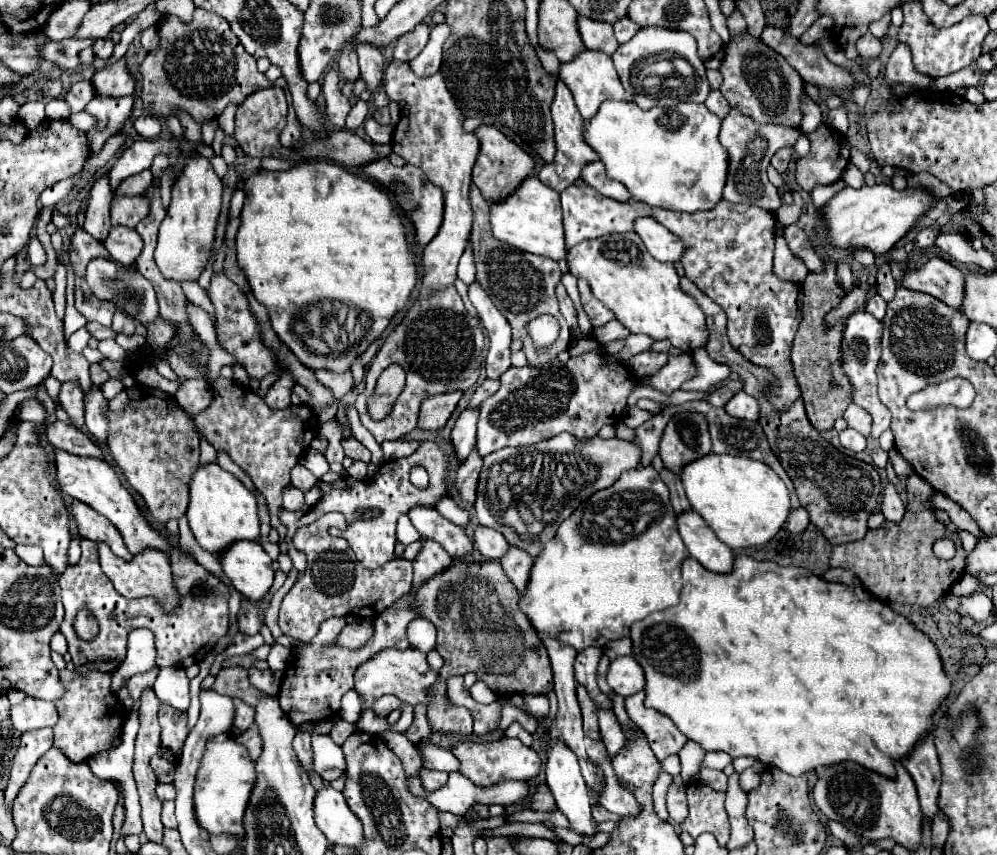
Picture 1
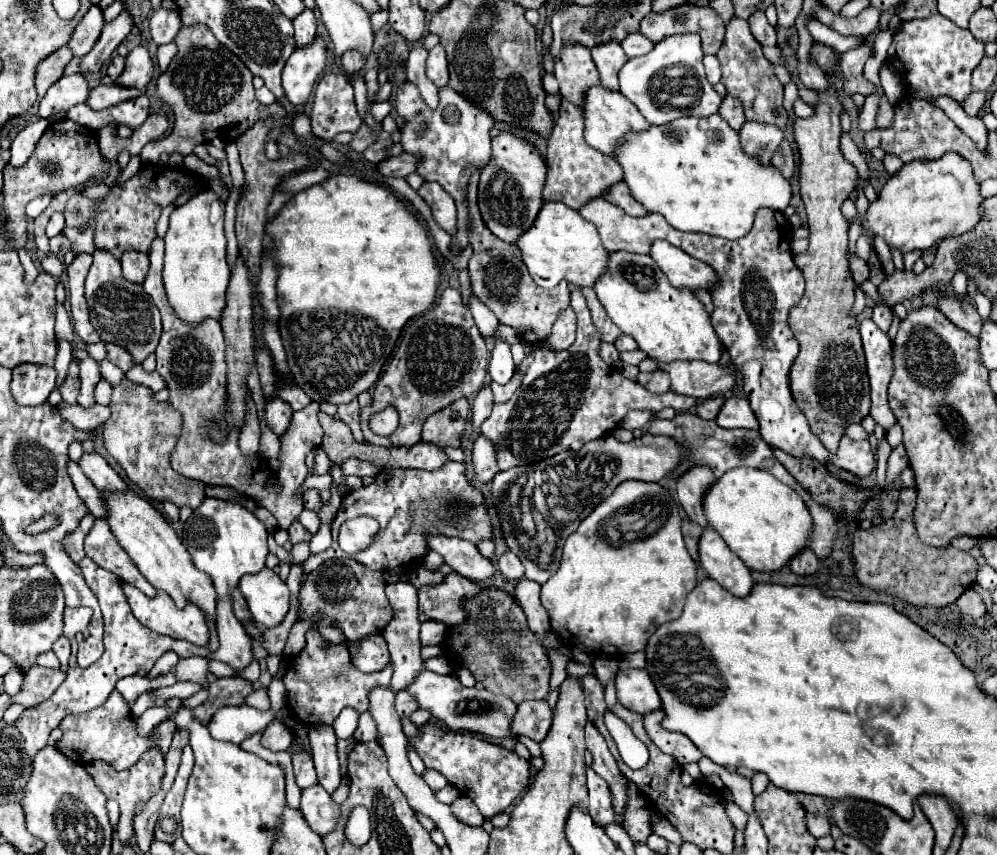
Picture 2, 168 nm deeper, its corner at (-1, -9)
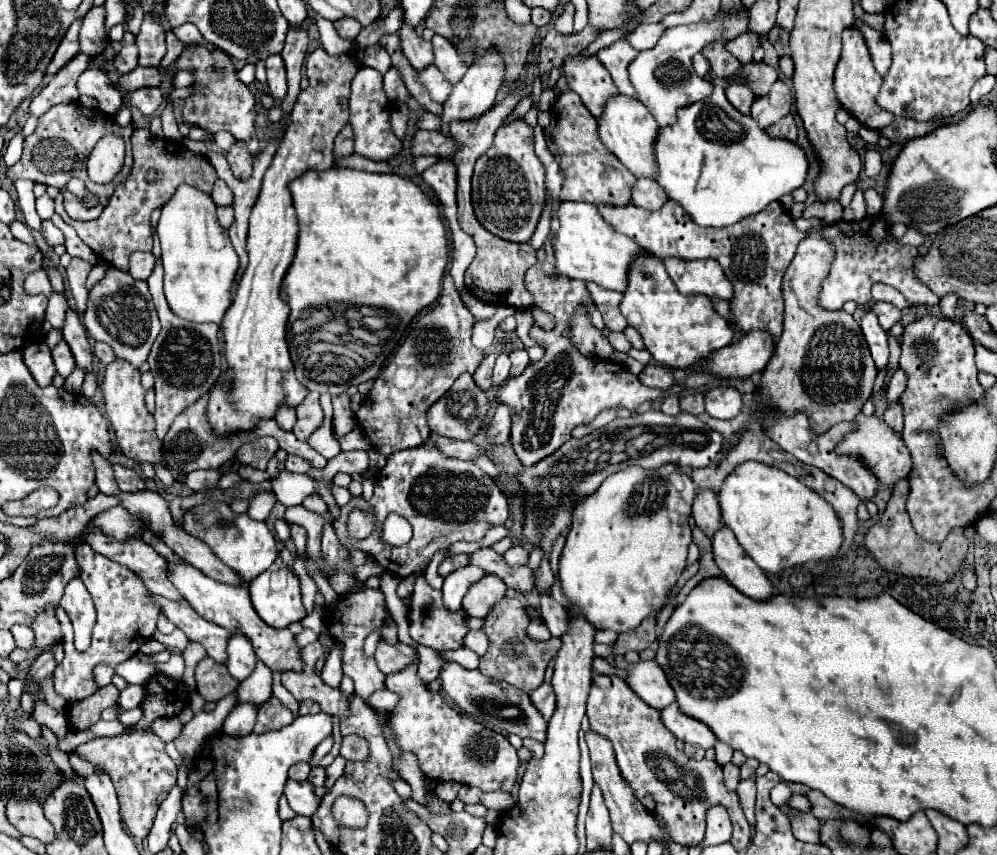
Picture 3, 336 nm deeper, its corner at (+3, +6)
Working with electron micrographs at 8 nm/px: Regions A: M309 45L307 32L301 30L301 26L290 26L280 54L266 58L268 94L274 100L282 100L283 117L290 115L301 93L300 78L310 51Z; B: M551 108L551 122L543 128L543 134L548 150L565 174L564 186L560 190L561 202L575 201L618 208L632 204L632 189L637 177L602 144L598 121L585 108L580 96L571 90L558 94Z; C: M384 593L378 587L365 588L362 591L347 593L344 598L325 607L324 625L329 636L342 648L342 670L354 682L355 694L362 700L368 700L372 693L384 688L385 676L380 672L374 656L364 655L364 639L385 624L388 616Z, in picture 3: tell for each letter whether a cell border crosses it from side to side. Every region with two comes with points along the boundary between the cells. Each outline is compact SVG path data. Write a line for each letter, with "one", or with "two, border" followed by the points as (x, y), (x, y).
A: two, border (279, 54), (283, 60), (287, 85), (282, 99)
B: one
C: one

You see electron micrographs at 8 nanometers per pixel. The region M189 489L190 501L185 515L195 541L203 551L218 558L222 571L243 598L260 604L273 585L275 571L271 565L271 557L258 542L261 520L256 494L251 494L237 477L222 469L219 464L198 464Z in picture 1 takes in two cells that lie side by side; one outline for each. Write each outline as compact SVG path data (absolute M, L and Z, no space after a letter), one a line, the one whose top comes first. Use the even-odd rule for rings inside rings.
M198 464L189 489L190 501L185 515L203 551L220 558L235 543L258 542L261 520L256 494L251 494L237 477L219 464Z
M238 542L218 561L231 585L242 597L260 604L274 582L271 557L259 542Z

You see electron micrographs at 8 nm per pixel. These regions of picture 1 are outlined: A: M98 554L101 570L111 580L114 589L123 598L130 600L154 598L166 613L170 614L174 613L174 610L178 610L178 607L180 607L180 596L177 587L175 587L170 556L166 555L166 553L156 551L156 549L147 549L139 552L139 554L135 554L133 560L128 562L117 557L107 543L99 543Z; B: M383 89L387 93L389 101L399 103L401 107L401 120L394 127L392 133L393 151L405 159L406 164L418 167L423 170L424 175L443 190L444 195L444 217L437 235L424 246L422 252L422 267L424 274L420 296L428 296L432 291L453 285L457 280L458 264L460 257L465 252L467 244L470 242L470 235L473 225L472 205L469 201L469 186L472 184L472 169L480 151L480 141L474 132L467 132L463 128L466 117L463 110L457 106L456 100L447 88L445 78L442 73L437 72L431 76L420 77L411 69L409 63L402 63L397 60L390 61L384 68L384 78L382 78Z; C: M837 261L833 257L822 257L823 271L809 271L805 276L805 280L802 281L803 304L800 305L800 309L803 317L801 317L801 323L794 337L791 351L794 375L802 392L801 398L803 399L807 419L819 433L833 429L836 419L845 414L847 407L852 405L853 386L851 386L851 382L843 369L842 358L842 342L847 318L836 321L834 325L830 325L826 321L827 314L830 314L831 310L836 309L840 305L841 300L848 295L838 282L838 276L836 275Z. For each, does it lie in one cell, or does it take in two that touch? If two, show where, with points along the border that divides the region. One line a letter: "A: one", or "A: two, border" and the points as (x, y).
A: one
B: one
C: one

